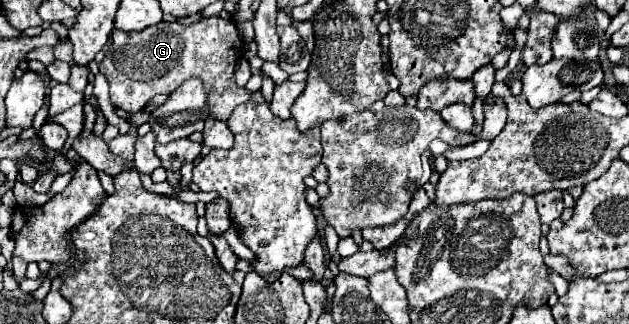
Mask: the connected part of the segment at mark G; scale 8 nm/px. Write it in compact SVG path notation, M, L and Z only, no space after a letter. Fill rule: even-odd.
M222 17L200 19L188 27L180 23L160 23L138 33L114 31L112 45L108 47L106 57L100 63L100 71L110 83L112 105L128 113L144 109L144 105L154 95L170 95L186 79L200 77L208 93L210 115L226 121L230 113L250 97L250 93L238 87L234 81L240 45L242 39L238 35L236 23Z

